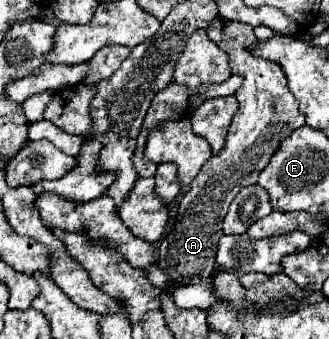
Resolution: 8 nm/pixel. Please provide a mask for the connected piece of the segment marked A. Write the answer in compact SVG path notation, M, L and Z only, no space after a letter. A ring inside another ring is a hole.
M213 20L207 30L207 36L229 54L229 64L233 74L241 74L245 78L243 86L237 90L239 110L229 128L227 144L221 154L211 156L209 162L201 168L197 178L191 182L191 188L183 196L177 212L177 220L173 230L159 246L159 266L173 282L179 284L199 284L205 282L215 268L215 252L219 238L223 236L221 222L227 214L229 204L239 194L241 188L249 184L257 184L257 176L269 164L269 158L281 142L297 128L305 124L305 116L299 112L297 98L287 88L285 74L281 66L275 62L257 58L249 54L245 48L253 44L257 38L249 24L231 22L231 20Z

